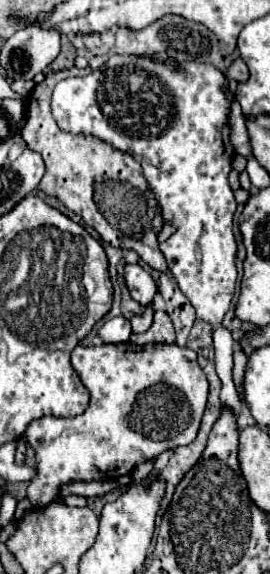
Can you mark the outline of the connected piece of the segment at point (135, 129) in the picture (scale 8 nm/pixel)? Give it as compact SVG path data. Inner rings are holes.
M115 55L105 65L105 71L95 71L87 77L81 77L79 81L79 93L73 93L73 79L69 85L69 93L57 93L57 87L53 91L53 117L57 125L67 133L81 133L81 135L93 135L111 147L133 155L135 161L141 163L145 169L145 179L151 185L151 191L155 193L155 199L161 207L163 219L177 225L177 231L159 245L159 249L165 253L165 259L169 263L169 271L175 277L179 289L185 293L185 297L191 301L191 305L197 311L197 317L207 321L213 329L213 345L217 355L217 375L221 379L221 403L225 407L231 407L237 415L241 411L241 401L237 397L237 391L233 387L231 371L233 371L233 337L223 327L223 317L231 307L235 281L237 281L237 241L233 235L233 215L237 209L233 191L227 183L227 177L231 173L231 161L233 161L233 147L229 143L229 113L231 113L231 101L233 95L225 87L225 75L209 65L209 63L179 63L179 65L167 65L167 63L153 63L151 59L137 57L137 55ZM131 61L131 69L127 69L127 63Z

